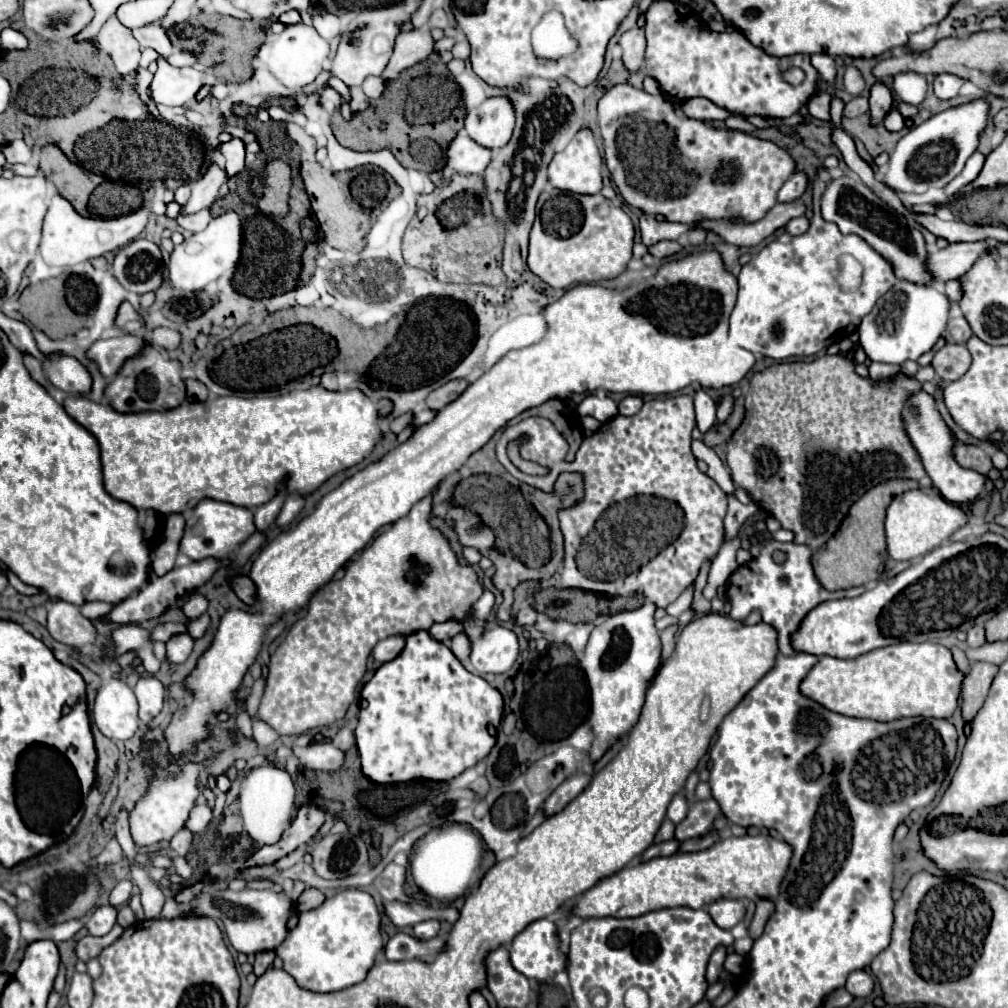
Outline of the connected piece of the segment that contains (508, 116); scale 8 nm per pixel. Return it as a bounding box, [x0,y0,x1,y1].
[464,98,514,150]

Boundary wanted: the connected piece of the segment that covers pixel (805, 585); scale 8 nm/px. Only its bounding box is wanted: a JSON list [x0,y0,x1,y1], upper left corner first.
[726,540,866,656]

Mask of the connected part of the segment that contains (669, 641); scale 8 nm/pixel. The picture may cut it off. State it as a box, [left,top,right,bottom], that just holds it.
[660,625,678,665]

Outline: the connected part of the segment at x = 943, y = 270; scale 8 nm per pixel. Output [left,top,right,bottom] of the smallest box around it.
[926,240,992,282]

